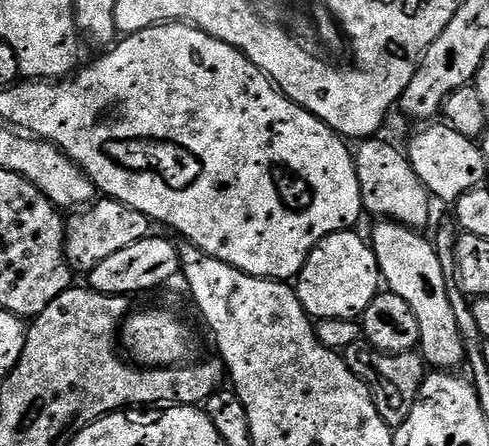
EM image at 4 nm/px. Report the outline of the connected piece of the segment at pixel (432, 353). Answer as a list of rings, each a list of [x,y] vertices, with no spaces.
[[[382,219],[377,222],[372,236],[372,248],[378,260],[378,271],[385,288],[389,292],[400,295],[408,307],[412,307],[412,315],[416,315],[416,327],[420,327],[418,349],[420,356],[427,366],[438,371],[454,371],[466,360],[464,341],[460,337],[460,330],[456,325],[455,312],[452,311],[451,300],[448,299],[448,287],[441,270],[440,259],[437,258],[435,242],[425,232],[410,229],[398,221]]]

